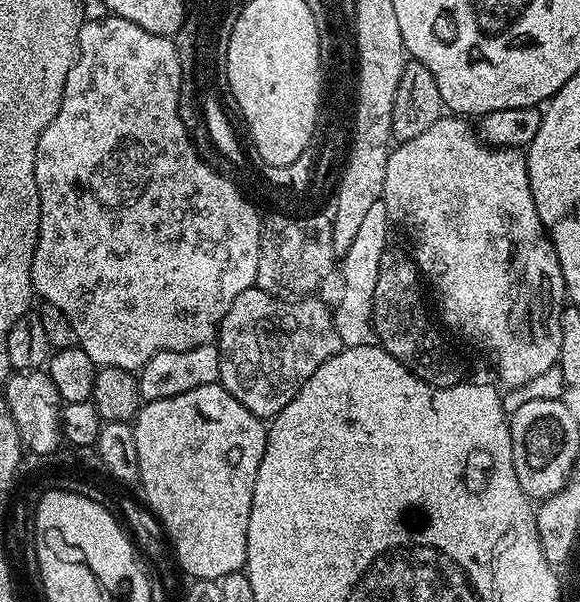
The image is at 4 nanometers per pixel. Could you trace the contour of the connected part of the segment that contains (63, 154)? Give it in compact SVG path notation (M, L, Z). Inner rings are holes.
M104 16L97 17L94 21L86 20L82 24L79 39L77 40L77 60L73 62L71 71L67 75L67 83L63 87L63 103L59 103L59 115L55 115L55 119L51 119L51 123L47 123L43 135L39 135L37 154L35 155L35 183L41 200L41 230L37 240L37 250L31 263L31 279L33 280L34 294L44 304L59 307L59 311L63 311L63 315L67 315L67 323L71 323L71 331L76 344L83 351L87 351L87 355L91 355L91 359L97 366L119 367L120 369L139 371L147 363L147 359L151 359L151 355L155 355L159 351L187 351L191 347L210 344L216 338L217 331L221 328L221 321L227 315L227 311L231 311L231 303L235 303L235 299L239 299L239 295L243 295L243 291L254 288L257 272L259 271L259 264L256 262L257 227L256 218L253 218L250 213L245 212L235 216L235 209L227 209L227 201L219 201L219 178L213 176L213 173L205 169L205 166L198 164L197 159L192 157L193 150L190 149L190 145L185 139L185 133L182 133L182 122L177 120L177 101L175 99L175 90L177 90L178 83L177 61L176 57L173 56L173 49L169 47L168 37L158 33L151 33L143 27L139 27L139 23L131 23L122 17Z

